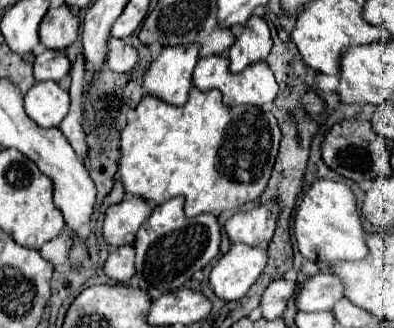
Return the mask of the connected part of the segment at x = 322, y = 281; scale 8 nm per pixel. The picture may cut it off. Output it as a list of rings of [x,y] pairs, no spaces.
[[[318,273],[302,287],[296,297],[298,311],[332,311],[344,297],[344,283],[332,273]]]

